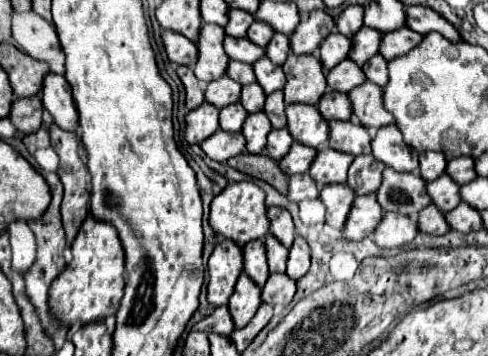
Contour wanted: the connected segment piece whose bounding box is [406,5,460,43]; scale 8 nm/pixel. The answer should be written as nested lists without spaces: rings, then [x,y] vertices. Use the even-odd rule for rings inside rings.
[[[414,5],[414,7],[406,9],[406,15],[408,15],[406,25],[412,27],[412,31],[416,31],[420,35],[428,35],[432,31],[438,31],[438,33],[442,33],[446,39],[450,39],[454,43],[460,41],[458,29],[454,29],[454,25],[450,25],[450,21],[446,21],[446,17],[442,17],[434,9]]]

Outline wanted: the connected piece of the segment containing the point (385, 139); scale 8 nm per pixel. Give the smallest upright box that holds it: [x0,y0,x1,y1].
[372,125,418,171]

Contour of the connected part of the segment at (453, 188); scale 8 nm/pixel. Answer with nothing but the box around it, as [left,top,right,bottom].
[426,175,460,213]

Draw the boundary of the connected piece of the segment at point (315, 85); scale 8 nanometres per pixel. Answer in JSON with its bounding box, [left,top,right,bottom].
[282,53,326,105]

